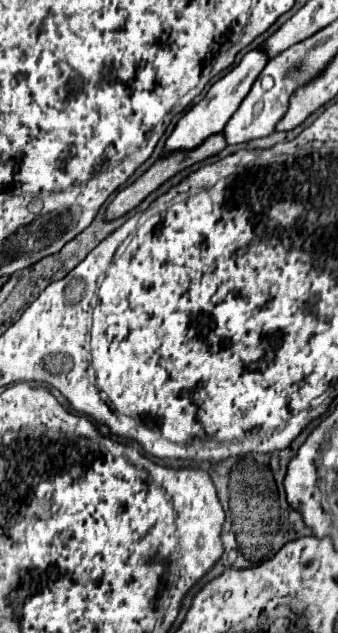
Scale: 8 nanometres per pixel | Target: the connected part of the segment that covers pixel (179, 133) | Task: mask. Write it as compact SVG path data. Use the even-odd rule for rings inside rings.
M256 47L252 51L248 51L242 61L230 69L230 73L226 73L222 79L218 79L206 93L206 97L192 105L190 111L186 111L180 121L176 123L172 135L166 141L164 153L174 151L174 149L194 149L198 147L204 137L210 137L214 133L220 133L224 129L224 125L230 121L230 117L236 113L236 109L240 107L240 101L244 101L244 97L248 95L248 89L252 87L252 81L256 81L256 77L260 75L260 69L264 69L264 65L268 63L266 57L266 49L264 47Z

